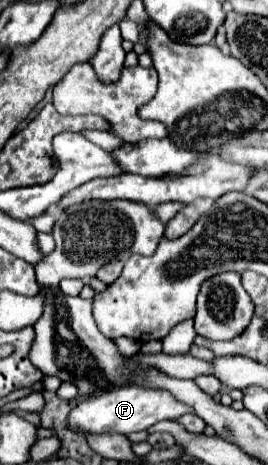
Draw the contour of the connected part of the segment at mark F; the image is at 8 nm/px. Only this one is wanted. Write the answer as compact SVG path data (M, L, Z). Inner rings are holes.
M129 384L111 392L105 392L97 398L85 398L77 404L75 410L69 414L69 426L77 428L81 432L107 432L107 434L131 434L139 430L147 430L149 426L161 422L161 420L175 420L183 414L193 412L193 408L187 408L187 404L181 404L175 400L171 392L165 392L163 388L147 388L139 384Z

